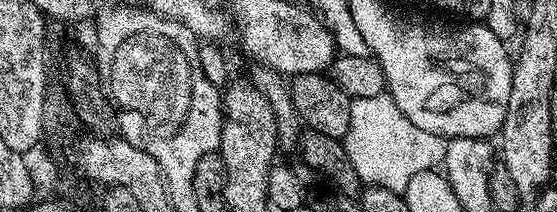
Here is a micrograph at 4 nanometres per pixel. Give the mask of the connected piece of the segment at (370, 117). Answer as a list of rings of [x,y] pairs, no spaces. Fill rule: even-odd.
[[[387,95],[351,100],[351,123],[347,127],[343,144],[355,171],[366,186],[378,185],[387,191],[404,194],[407,183],[419,171],[437,169],[445,159],[446,138],[415,127],[409,120],[398,114],[395,103]],[[377,117],[385,121],[377,129]],[[377,133],[381,136],[381,150],[377,153]]]

